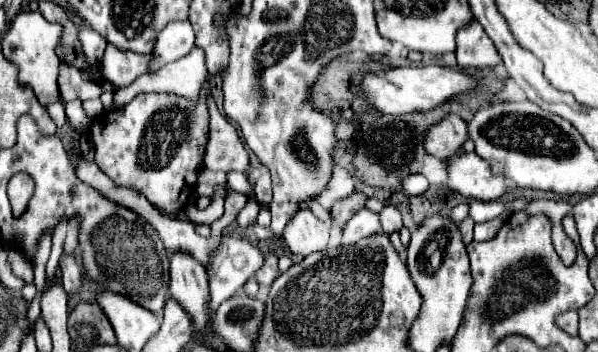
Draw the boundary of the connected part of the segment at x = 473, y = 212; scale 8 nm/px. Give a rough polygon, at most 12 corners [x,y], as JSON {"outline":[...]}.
{"outline":[[471,201],[469,215],[481,223],[501,213],[521,211],[529,201]]}

